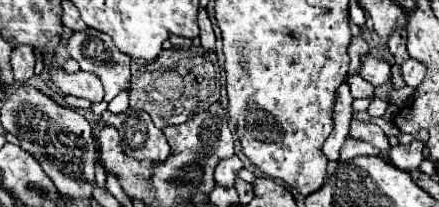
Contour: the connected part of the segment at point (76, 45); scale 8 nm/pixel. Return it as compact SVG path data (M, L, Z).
M99 30L75 32L67 42L69 56L79 62L81 70L93 72L99 76L105 96L105 102L111 102L119 92L129 88L129 56L123 56L113 40Z

